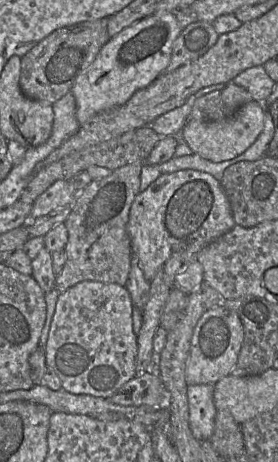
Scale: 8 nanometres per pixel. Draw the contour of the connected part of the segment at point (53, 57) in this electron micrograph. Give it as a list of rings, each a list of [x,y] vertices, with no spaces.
[[[109,18],[83,22],[60,28],[49,34],[21,57],[19,80],[22,93],[33,100],[53,104],[68,93],[78,76],[95,60],[101,48],[109,41]]]

